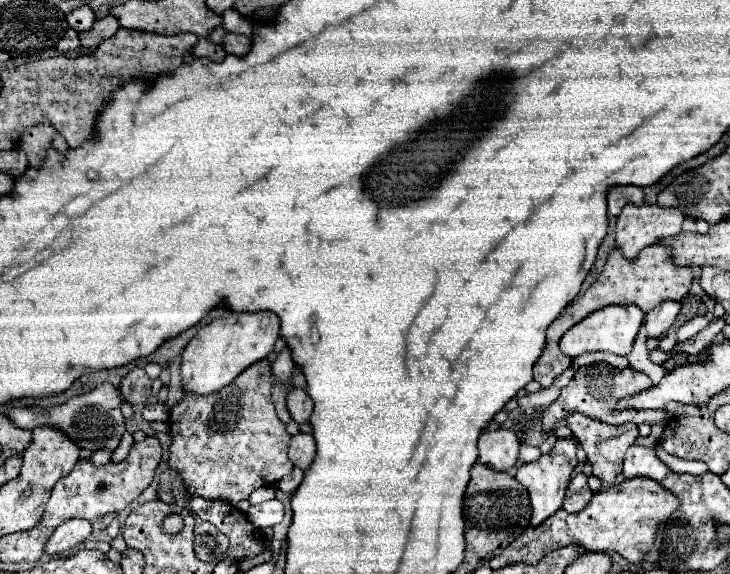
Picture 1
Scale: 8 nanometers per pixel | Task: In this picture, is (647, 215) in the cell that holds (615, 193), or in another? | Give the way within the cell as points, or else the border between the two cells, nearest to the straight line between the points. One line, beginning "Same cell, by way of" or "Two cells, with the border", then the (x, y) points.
Two cells, with the border (616, 217), (619, 216), (619, 214), (621, 214), (623, 208), (627, 206), (627, 204), (642, 206), (646, 203)

